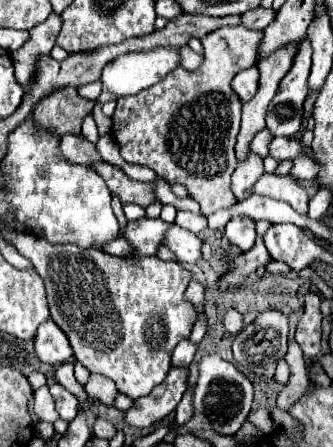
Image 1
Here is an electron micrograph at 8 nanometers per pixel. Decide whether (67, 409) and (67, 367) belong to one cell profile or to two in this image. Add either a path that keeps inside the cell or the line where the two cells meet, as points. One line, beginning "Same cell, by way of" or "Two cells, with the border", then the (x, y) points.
Two cells, with the border (57, 382), (60, 383), (63, 387), (66, 387), (72, 394), (74, 394), (74, 396), (76, 396), (78, 402), (81, 405)

